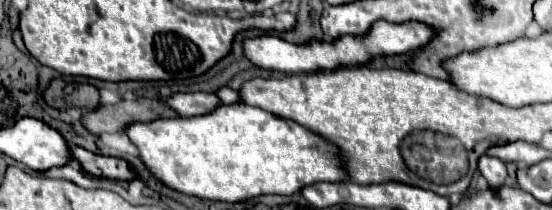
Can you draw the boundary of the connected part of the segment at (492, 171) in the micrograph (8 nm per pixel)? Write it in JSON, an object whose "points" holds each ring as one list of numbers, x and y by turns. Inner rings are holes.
{"points":[[483,155,483,157,479,159,479,171,481,171,481,175,487,179,491,191,497,191,497,189,505,183,505,179,507,179,505,163,503,163,503,161,497,161,497,159,493,159,493,157,487,157,487,155]]}

